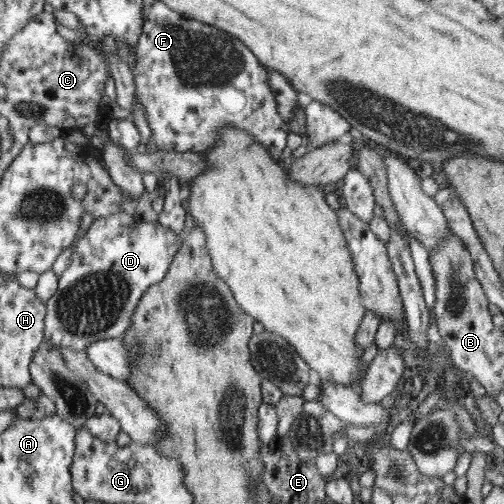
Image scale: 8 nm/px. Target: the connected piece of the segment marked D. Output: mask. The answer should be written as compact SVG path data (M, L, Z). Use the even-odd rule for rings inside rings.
M125 212L92 222L86 234L76 241L70 263L59 276L56 292L46 303L46 344L87 352L88 345L96 341L120 339L128 332L143 294L167 276L169 266L183 245L184 235L178 235L158 223L144 222L139 216L131 219Z

